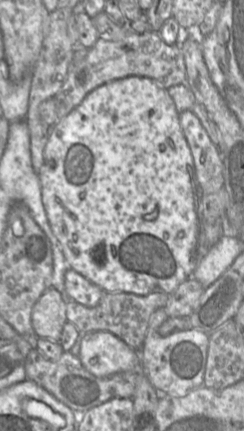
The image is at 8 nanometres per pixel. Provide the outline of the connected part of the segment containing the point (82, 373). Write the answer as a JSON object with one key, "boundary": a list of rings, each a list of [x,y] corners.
{"boundary":[[[37,347],[27,354],[25,361],[26,379],[34,381],[76,414],[102,404],[112,398],[131,398],[135,392],[137,372],[118,372],[106,377],[96,377],[85,369],[78,356],[64,351],[58,360],[46,358]]]}

